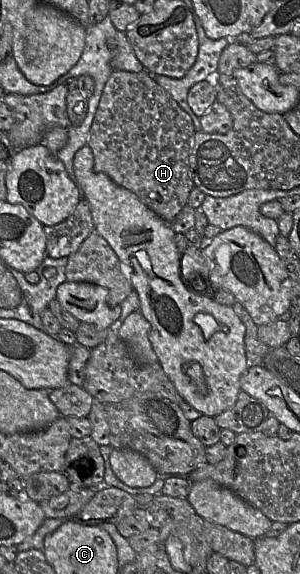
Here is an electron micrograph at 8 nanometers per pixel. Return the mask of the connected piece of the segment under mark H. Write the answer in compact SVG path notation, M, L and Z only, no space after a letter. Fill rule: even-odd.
M114 70L104 86L87 145L94 154L96 172L107 174L172 223L195 187L189 166L195 133L188 113L146 70Z

